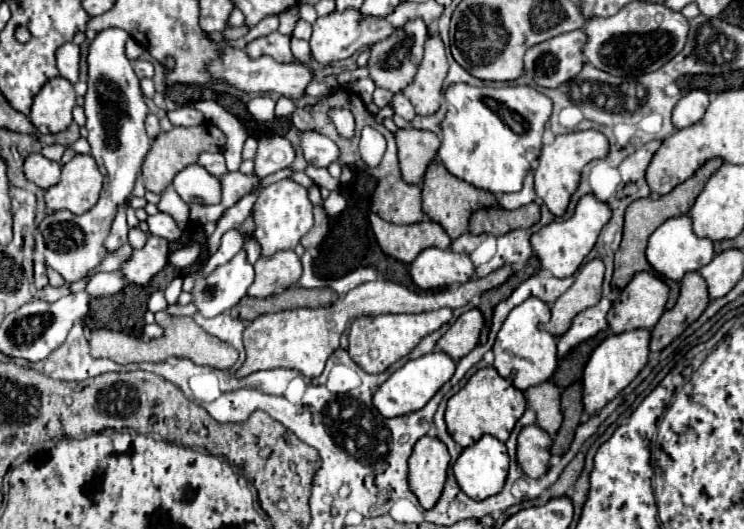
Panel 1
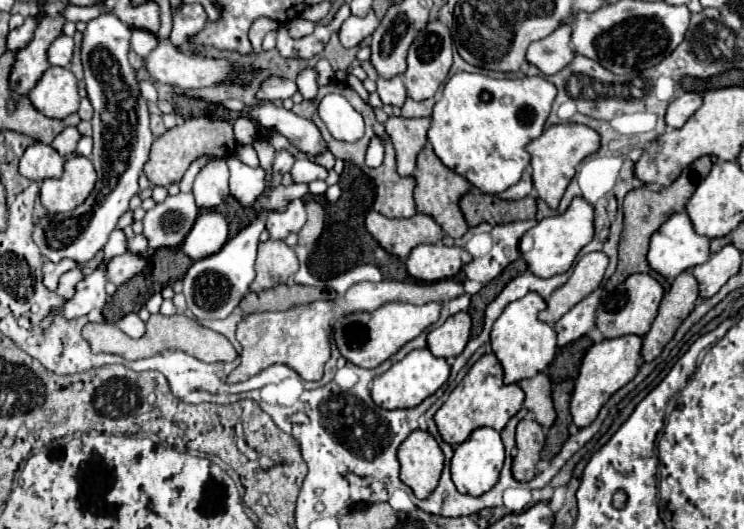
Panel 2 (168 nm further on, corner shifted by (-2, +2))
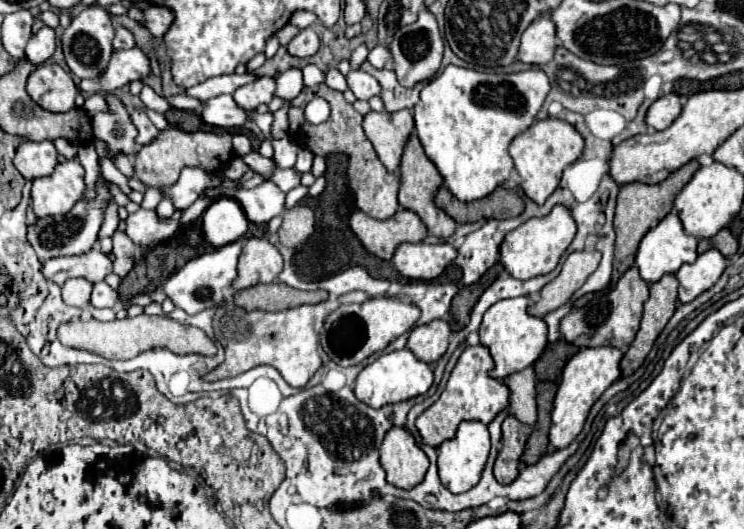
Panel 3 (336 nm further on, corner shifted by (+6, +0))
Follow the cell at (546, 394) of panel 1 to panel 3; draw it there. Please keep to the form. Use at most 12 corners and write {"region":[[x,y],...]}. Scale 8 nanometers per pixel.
{"region":[[525,367],[503,379],[509,407],[527,425],[537,421],[535,371]]}

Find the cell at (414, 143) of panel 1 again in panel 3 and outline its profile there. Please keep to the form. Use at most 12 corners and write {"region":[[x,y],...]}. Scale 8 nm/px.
{"region":[[409,109],[369,111],[363,131],[389,173],[415,121]]}

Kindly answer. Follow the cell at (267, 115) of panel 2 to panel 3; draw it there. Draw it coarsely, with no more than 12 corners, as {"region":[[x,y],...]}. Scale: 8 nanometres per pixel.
{"region":[[231,95],[201,101],[201,119],[217,127],[241,127],[251,111]]}

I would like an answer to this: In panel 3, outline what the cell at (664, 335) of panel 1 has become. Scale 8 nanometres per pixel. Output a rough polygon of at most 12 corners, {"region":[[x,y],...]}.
{"region":[[675,275],[649,287],[641,327],[621,359],[621,377],[643,365],[679,303]]}

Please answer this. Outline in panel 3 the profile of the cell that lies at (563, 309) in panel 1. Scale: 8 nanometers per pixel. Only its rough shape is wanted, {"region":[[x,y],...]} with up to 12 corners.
{"region":[[599,251],[571,253],[539,291],[529,313],[567,303],[601,261]]}

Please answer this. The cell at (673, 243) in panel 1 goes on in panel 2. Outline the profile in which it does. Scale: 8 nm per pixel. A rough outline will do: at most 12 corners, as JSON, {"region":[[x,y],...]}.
{"region":[[685,211],[653,235],[647,261],[675,279],[709,259],[709,239],[697,235]]}

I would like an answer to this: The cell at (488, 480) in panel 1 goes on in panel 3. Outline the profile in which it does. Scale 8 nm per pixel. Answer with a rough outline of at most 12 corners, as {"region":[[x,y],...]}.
{"region":[[461,421],[437,447],[437,471],[451,493],[481,479],[489,431]]}

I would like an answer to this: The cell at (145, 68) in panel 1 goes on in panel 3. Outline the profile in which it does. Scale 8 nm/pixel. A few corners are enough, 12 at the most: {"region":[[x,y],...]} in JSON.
{"region":[[125,27],[115,29],[113,47],[133,49],[135,39]]}

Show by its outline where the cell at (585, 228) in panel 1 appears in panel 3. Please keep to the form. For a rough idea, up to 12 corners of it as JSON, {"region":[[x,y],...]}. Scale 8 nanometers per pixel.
{"region":[[555,205],[509,231],[499,261],[515,279],[555,269],[573,241],[571,211]]}

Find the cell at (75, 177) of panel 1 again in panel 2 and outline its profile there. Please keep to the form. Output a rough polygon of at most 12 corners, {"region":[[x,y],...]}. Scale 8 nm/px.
{"region":[[87,157],[65,161],[59,179],[41,183],[51,213],[73,211],[95,187]]}

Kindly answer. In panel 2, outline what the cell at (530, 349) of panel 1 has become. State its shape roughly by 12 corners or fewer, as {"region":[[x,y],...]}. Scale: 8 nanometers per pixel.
{"region":[[529,293],[505,307],[491,331],[505,383],[549,369],[557,335],[537,319]]}

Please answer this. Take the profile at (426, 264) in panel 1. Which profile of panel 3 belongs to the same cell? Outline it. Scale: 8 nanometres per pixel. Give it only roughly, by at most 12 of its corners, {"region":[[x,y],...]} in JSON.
{"region":[[401,243],[395,269],[431,281],[457,257],[449,243]]}

